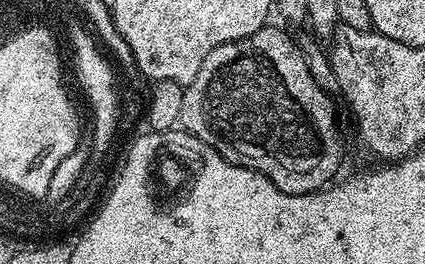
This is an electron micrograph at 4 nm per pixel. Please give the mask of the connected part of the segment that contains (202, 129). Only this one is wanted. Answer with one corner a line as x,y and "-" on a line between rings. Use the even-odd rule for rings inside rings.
273,26
256,30
256,34
252,34
248,38
240,38
236,42
216,46
216,50
212,50
212,54
208,54
208,58
204,58
204,66
200,66
200,74
196,74
196,78
192,78
192,82
185,85
182,93
180,124
190,135
200,138
200,142
212,146
212,150
219,152
228,162
264,174
284,194
303,196
309,192
317,192
325,189
339,175
337,172
338,167
342,164
342,136
338,133
338,116
334,113
334,104
330,101
329,94
314,81
314,76
310,73
310,64
306,61
305,54
294,45
293,38

